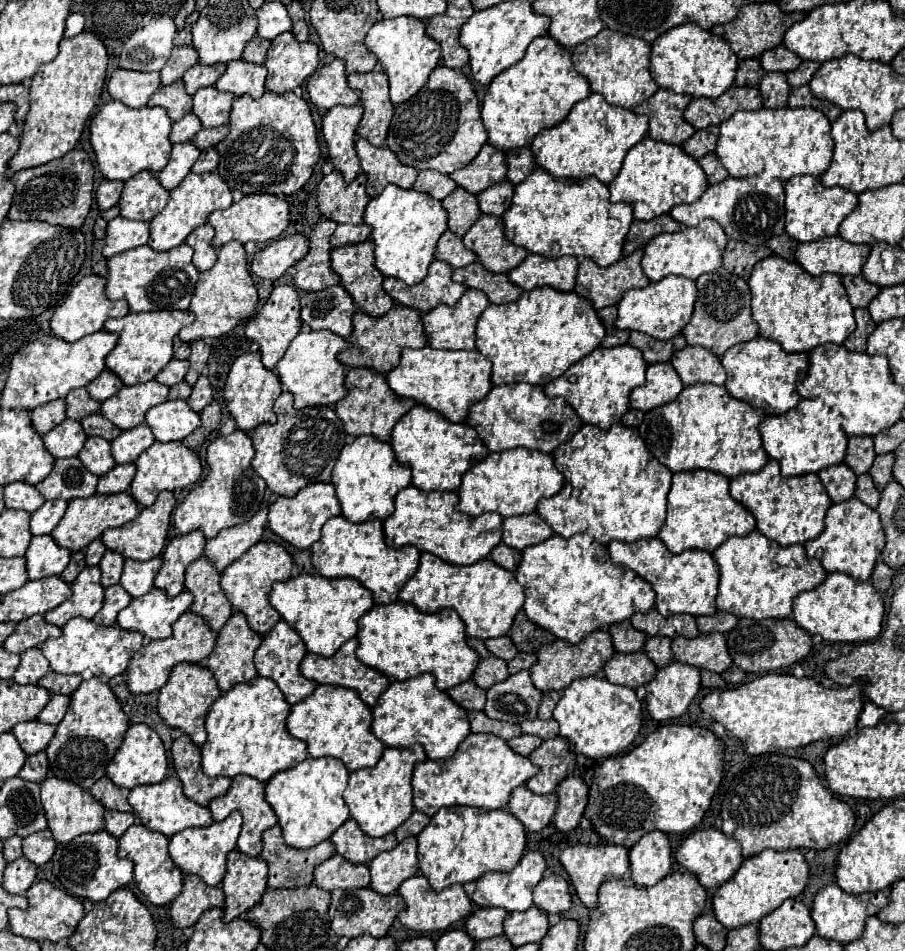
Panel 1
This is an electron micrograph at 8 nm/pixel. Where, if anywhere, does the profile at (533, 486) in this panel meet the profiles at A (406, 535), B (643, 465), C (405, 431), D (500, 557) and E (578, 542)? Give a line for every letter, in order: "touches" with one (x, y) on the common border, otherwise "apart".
A: touches (475, 515)
B: touches (562, 486)
C: touches (471, 467)
D: apart
E: apart

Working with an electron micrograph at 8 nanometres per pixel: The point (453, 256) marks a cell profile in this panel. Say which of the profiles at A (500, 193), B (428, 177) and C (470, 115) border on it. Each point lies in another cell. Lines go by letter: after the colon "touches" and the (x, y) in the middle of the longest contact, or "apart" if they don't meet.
A: apart
B: apart
C: apart

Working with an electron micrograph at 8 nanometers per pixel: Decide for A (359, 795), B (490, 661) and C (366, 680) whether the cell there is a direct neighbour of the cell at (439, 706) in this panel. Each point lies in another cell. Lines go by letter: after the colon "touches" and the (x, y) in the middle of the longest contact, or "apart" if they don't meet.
A: touches (411, 747)
B: apart
C: touches (381, 693)

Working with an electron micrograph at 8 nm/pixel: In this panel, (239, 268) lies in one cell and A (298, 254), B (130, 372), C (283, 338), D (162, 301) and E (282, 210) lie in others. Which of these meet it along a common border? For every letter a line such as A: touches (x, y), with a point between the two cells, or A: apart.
A: touches (249, 266)
B: touches (189, 323)
C: touches (251, 318)
D: touches (194, 290)
E: touches (231, 241)

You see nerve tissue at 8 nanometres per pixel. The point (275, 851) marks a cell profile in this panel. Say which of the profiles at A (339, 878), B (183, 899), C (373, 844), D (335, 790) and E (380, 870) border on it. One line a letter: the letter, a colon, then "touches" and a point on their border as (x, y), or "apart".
A: touches (318, 865)
B: apart
C: touches (333, 844)
D: touches (298, 847)
E: apart

